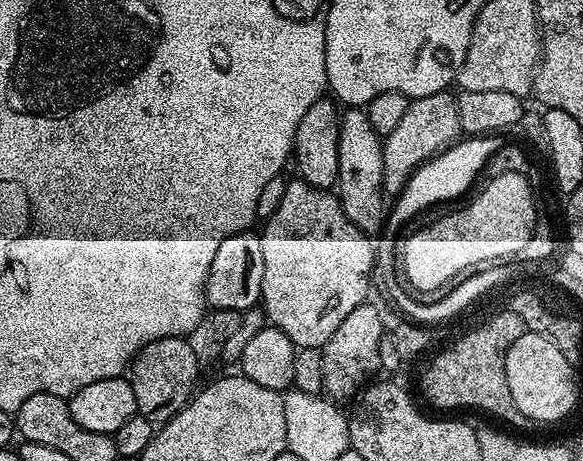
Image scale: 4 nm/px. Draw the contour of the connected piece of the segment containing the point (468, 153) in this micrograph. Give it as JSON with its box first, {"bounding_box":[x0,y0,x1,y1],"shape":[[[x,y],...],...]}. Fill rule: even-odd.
{"bounding_box":[383,136,503,240],"shape":[[[469,136],[458,140],[448,150],[441,151],[436,158],[421,163],[409,176],[409,182],[400,194],[396,195],[397,202],[387,214],[387,221],[383,226],[383,234],[391,240],[397,238],[399,228],[405,222],[412,222],[415,215],[423,212],[429,206],[436,206],[439,202],[452,203],[479,175],[484,171],[487,160],[503,144],[497,136]]]}

